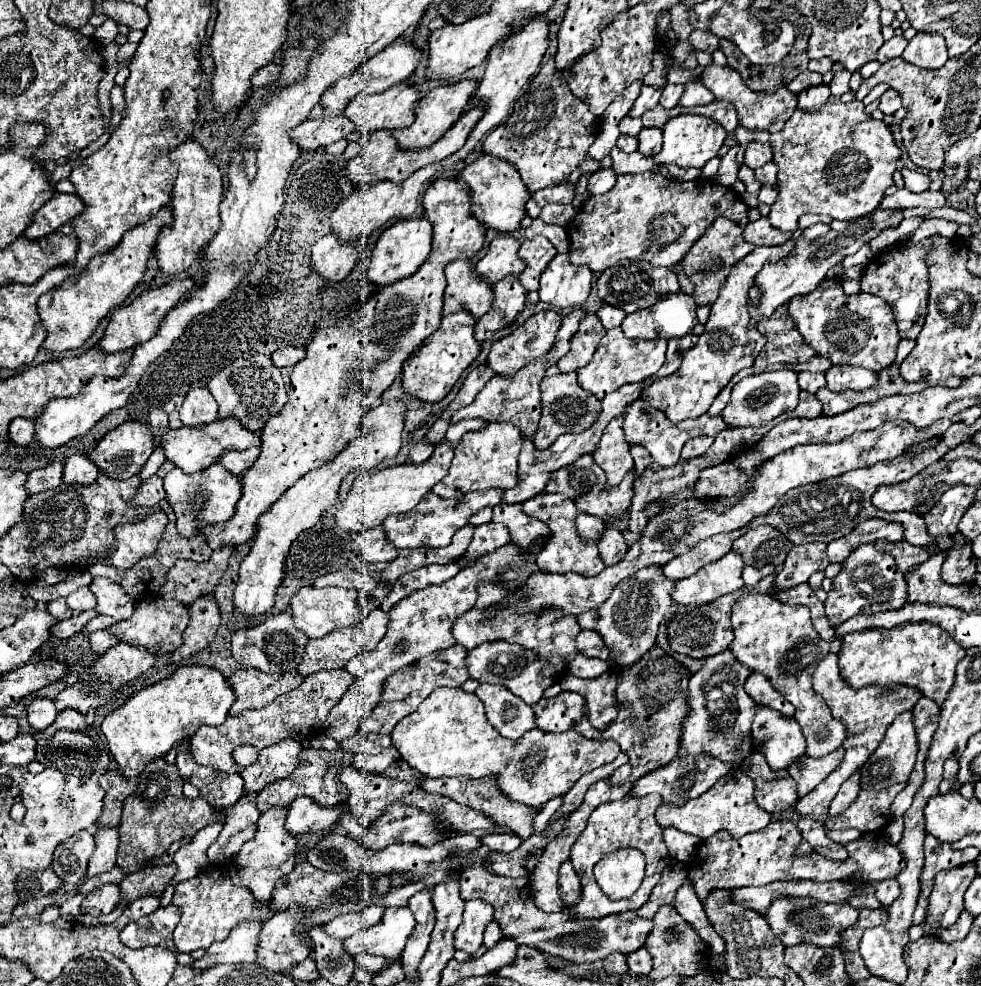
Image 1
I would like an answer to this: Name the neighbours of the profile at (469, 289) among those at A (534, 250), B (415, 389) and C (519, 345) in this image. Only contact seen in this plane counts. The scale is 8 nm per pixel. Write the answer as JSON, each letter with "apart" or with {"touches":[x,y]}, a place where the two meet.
{"A":"apart","B":{"touches":[459,312]},"C":"apart"}

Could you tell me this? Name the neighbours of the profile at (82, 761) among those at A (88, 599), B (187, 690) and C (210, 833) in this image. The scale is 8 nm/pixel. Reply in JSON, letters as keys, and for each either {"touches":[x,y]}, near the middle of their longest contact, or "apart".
{"A":"apart","B":{"touches":[108,747]},"C":"apart"}

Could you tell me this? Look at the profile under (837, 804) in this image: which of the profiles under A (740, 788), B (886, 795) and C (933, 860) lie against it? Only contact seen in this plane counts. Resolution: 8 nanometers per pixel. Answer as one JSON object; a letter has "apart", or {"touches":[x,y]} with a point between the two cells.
{"A":"apart","B":{"touches":[846,808]},"C":"apart"}

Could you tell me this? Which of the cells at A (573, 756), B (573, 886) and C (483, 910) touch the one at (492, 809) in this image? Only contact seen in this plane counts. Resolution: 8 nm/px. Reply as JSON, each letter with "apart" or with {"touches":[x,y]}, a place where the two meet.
{"A":{"touches":[480,777]},"B":"apart","C":"apart"}

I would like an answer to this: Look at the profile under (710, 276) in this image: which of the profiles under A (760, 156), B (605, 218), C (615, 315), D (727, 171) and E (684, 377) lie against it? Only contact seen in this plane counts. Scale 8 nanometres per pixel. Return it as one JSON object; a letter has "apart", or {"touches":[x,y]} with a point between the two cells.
{"A":"apart","B":{"touches":[706,229]},"C":"apart","D":"apart","E":{"touches":[728,273]}}

